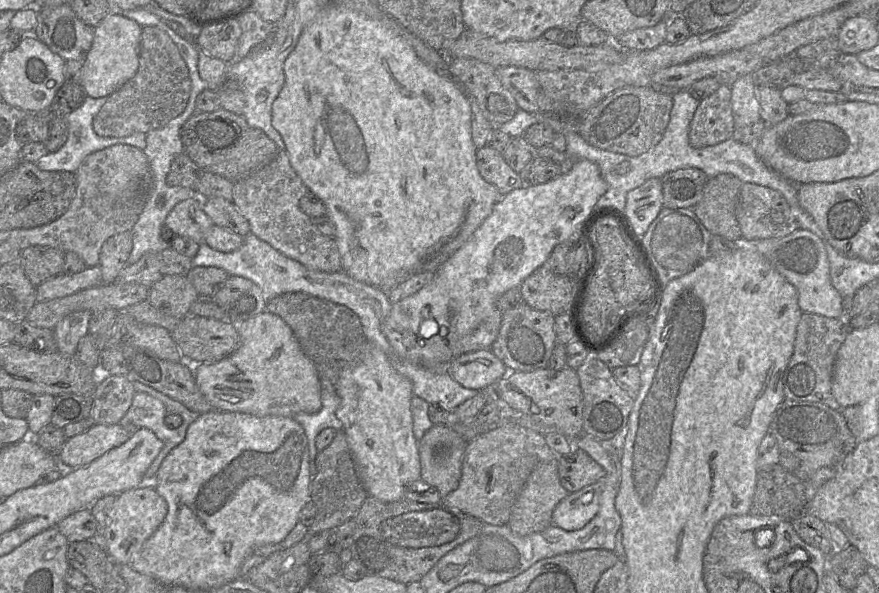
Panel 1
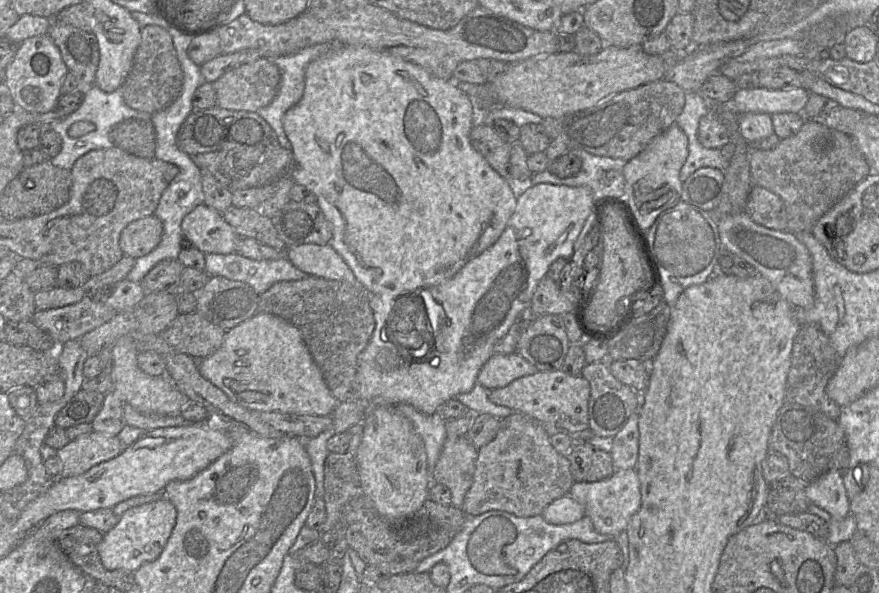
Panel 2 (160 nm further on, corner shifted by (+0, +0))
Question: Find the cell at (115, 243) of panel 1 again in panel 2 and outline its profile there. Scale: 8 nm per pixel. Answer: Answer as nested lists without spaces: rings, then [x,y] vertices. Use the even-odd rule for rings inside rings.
[[[151,215],[127,225],[121,232],[119,246],[124,255],[135,259],[153,251],[161,241],[163,224]]]

